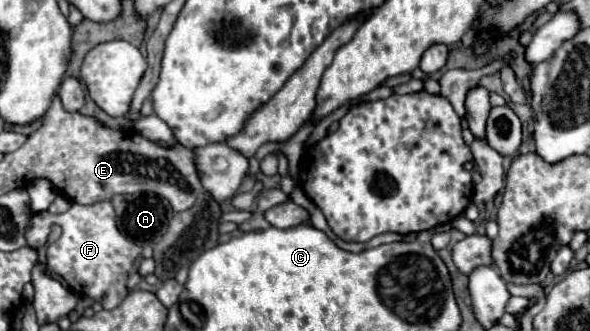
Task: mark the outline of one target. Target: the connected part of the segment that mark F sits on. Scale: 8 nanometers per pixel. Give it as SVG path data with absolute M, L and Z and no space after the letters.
M103 200L89 206L71 204L71 208L63 214L51 214L47 210L33 214L25 232L27 244L31 248L47 244L53 224L61 226L61 236L47 246L47 274L63 278L73 292L99 300L103 308L113 308L115 304L119 304L127 296L127 274L135 258L139 258L141 246L137 246L117 230L111 202Z

